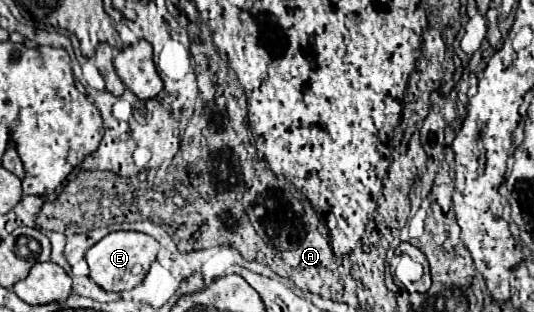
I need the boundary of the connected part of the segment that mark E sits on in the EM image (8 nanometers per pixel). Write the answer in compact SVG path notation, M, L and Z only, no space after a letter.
M139 231L109 233L85 253L87 265L91 269L89 277L105 291L129 291L145 279L151 263L157 257L157 247L159 247L159 241L155 237Z

